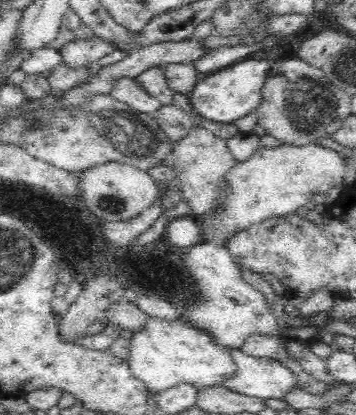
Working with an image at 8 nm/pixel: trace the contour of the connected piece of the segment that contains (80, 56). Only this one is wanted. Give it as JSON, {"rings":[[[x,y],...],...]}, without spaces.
{"rings":[[[95,35],[86,39],[76,37],[73,42],[64,44],[59,51],[61,62],[67,64],[67,67],[79,68],[96,64],[100,58],[117,49],[113,43],[103,41]]]}

